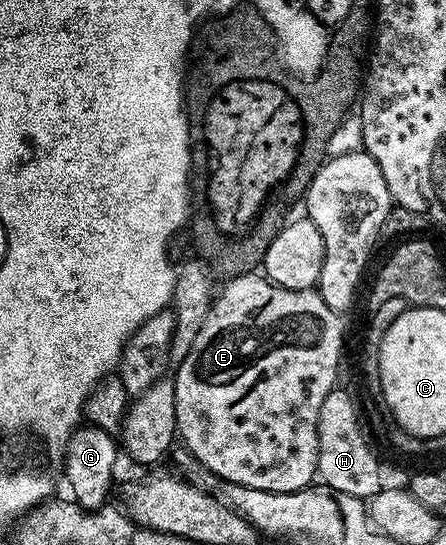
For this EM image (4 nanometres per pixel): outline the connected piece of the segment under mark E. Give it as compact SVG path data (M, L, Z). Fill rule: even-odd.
M301 215L298 221L290 220L281 226L281 230L275 235L275 239L267 247L263 270L273 281L265 277L257 277L256 272L243 273L240 277L231 277L224 282L225 290L216 294L211 311L207 315L207 323L199 330L199 336L195 343L191 343L191 351L187 351L187 359L183 359L176 366L177 377L172 378L175 391L175 419L177 420L177 433L185 440L187 448L193 452L193 457L212 476L230 481L236 485L242 485L248 489L259 491L271 491L272 493L290 493L306 489L314 484L317 477L317 464L319 463L319 407L323 407L323 399L338 384L337 368L341 365L341 352L345 349L345 325L342 314L336 313L322 299L320 292L314 286L320 282L323 271L323 235L319 233L319 227L310 221L308 216Z

